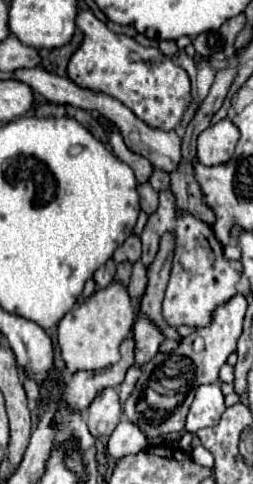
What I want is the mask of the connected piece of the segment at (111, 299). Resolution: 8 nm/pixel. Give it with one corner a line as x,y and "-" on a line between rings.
118,282
96,290
88,300
68,312
58,324
58,346
62,350
66,370
76,374
80,370
102,370
116,364
120,360
120,344
130,334
134,320
136,316
130,304
130,296

